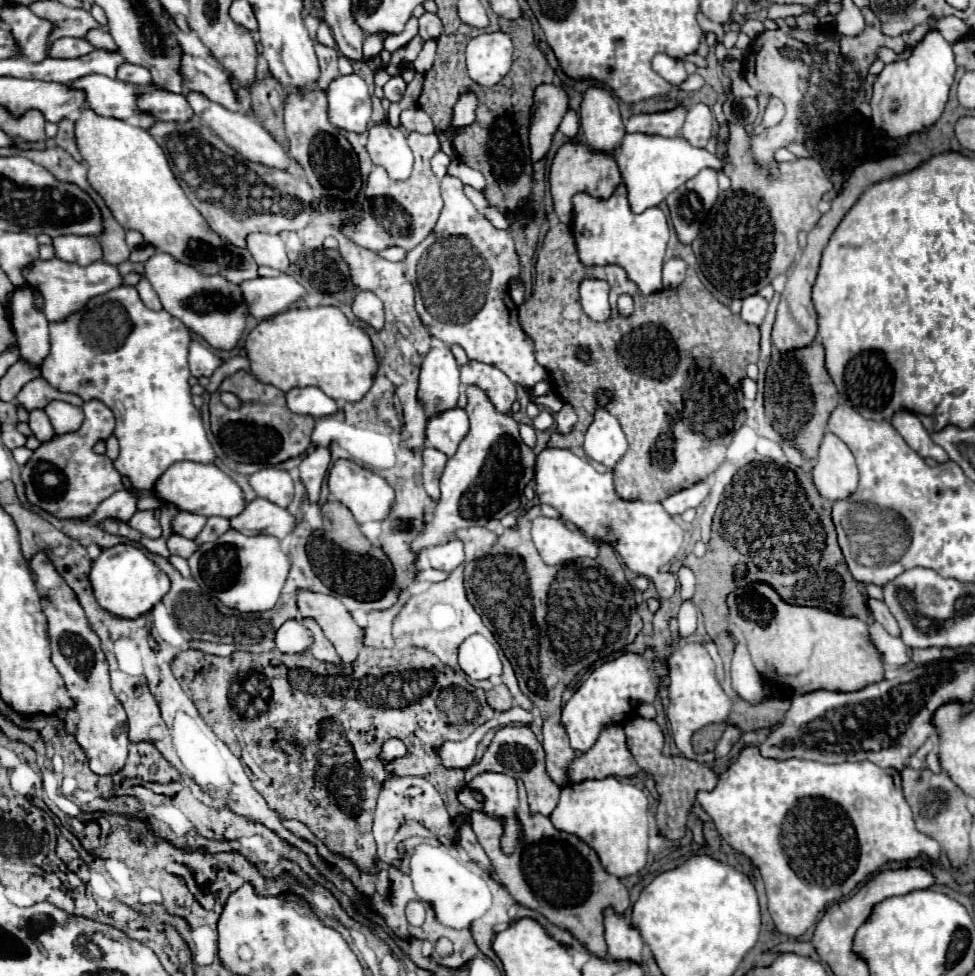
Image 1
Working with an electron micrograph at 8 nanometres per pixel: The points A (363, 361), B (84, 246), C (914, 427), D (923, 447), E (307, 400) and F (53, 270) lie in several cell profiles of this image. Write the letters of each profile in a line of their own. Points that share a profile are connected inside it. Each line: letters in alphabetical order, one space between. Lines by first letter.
A
B
C D
E
F

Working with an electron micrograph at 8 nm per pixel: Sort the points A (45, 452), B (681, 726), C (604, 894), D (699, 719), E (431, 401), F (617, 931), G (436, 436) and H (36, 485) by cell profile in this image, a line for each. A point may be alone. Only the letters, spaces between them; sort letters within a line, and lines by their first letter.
A H
B D
C
E
F
G

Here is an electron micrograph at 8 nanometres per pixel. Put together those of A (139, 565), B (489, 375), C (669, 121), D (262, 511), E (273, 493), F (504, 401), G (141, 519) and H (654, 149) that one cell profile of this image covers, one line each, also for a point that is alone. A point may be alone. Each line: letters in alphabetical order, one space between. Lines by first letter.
A
B F
C
D
E
G
H

